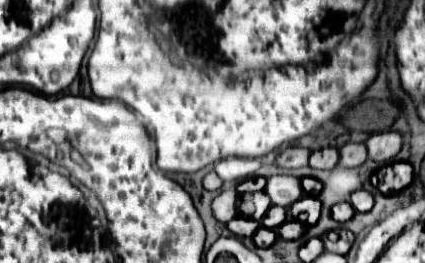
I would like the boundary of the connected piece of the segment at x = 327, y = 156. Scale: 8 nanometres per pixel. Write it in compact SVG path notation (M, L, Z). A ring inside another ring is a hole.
M326 147L320 151L312 151L310 155L310 167L314 169L332 169L340 161L340 151L336 147Z

